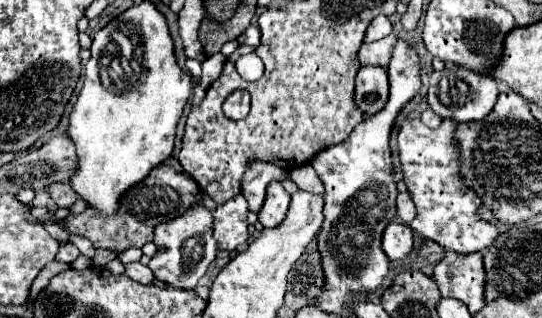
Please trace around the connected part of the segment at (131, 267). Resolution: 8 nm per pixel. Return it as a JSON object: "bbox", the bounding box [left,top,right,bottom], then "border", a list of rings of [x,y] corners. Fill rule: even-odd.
{"bbox":[125,263,153,285],"border":[[[127,263],[125,275],[131,277],[133,281],[137,281],[137,283],[145,283],[145,285],[153,283],[153,271],[149,267],[141,265],[141,263]]]}

